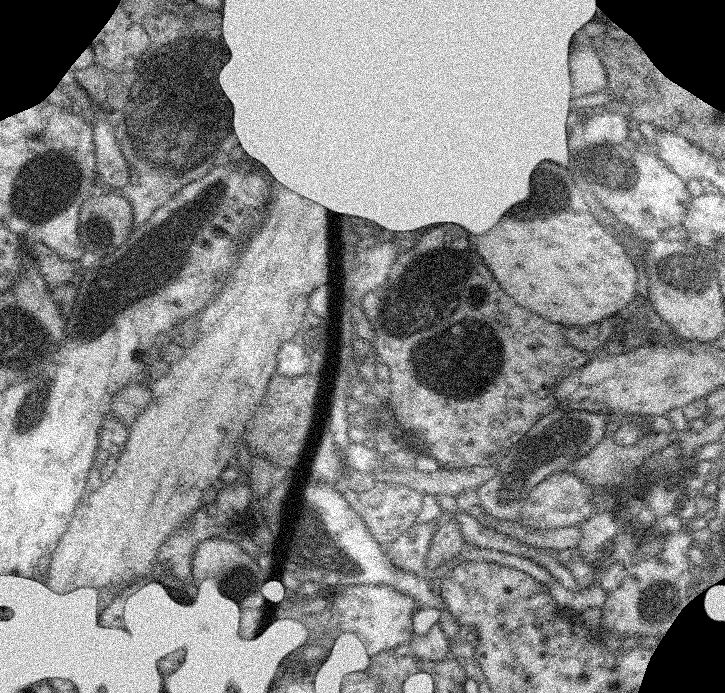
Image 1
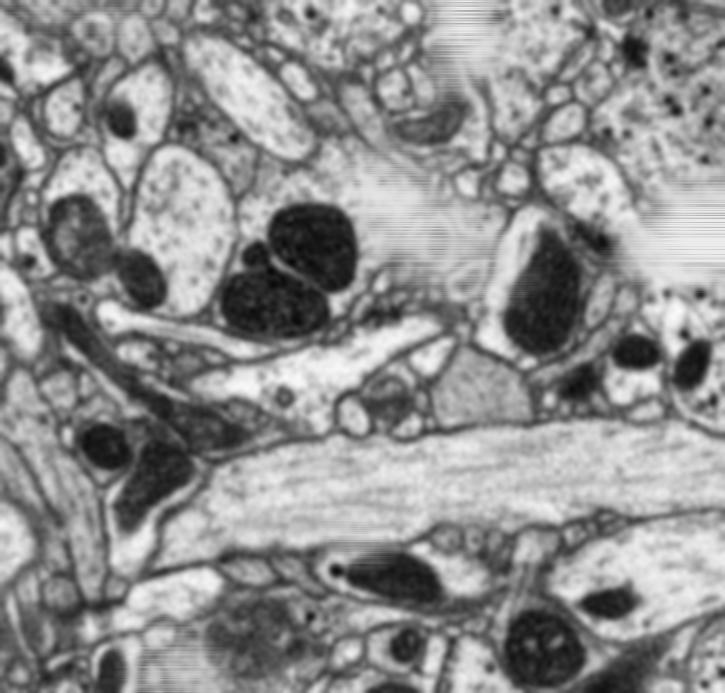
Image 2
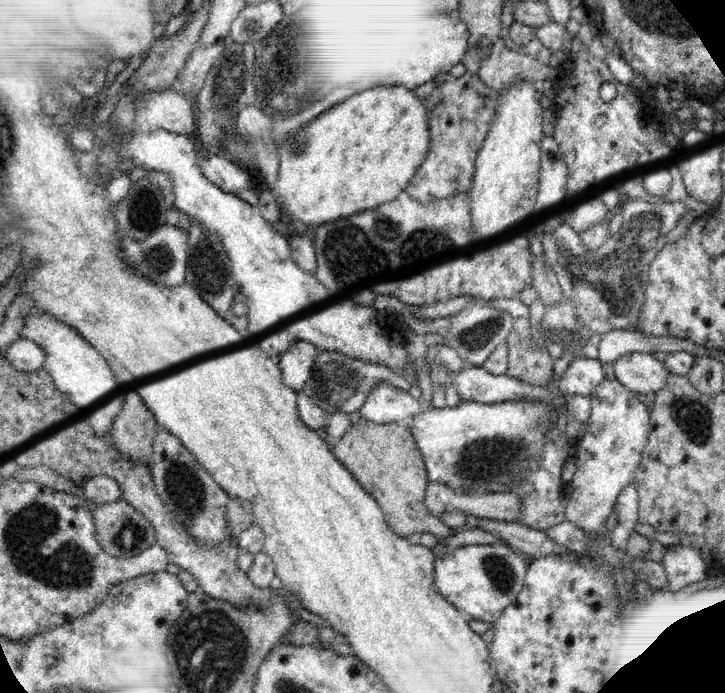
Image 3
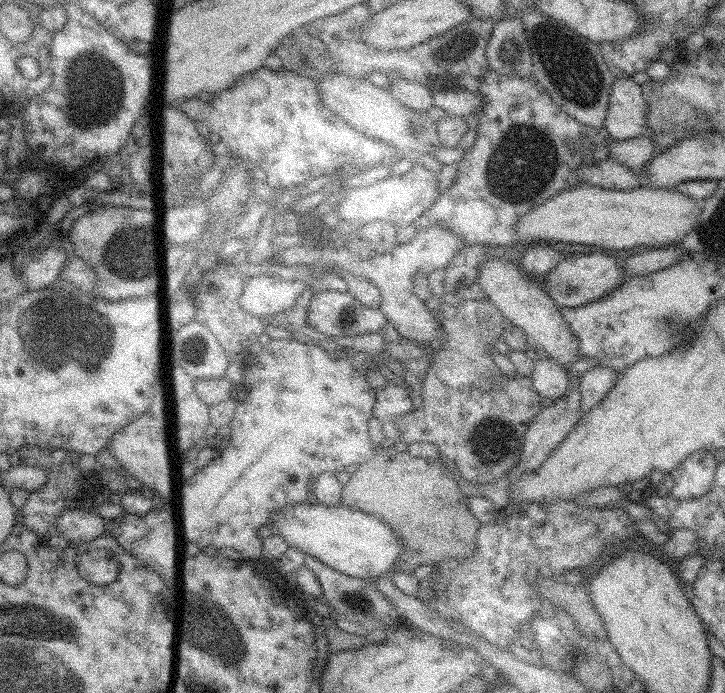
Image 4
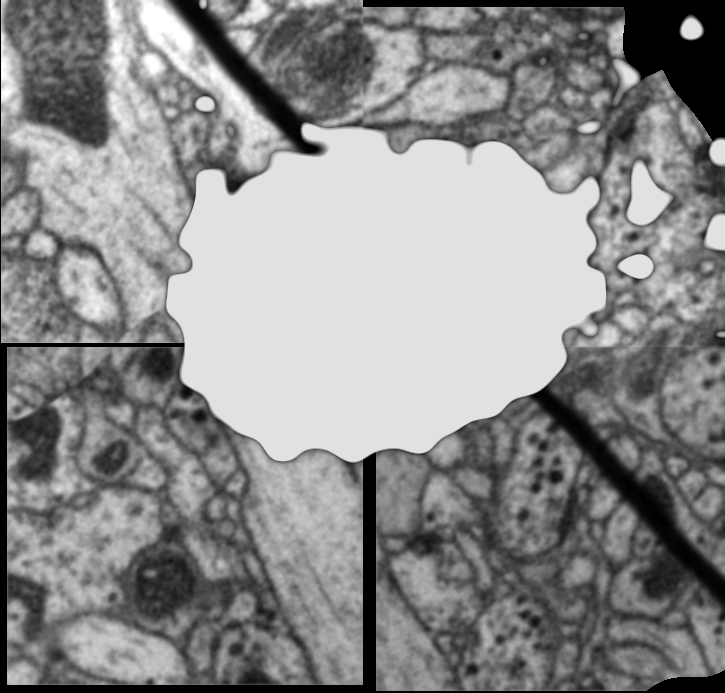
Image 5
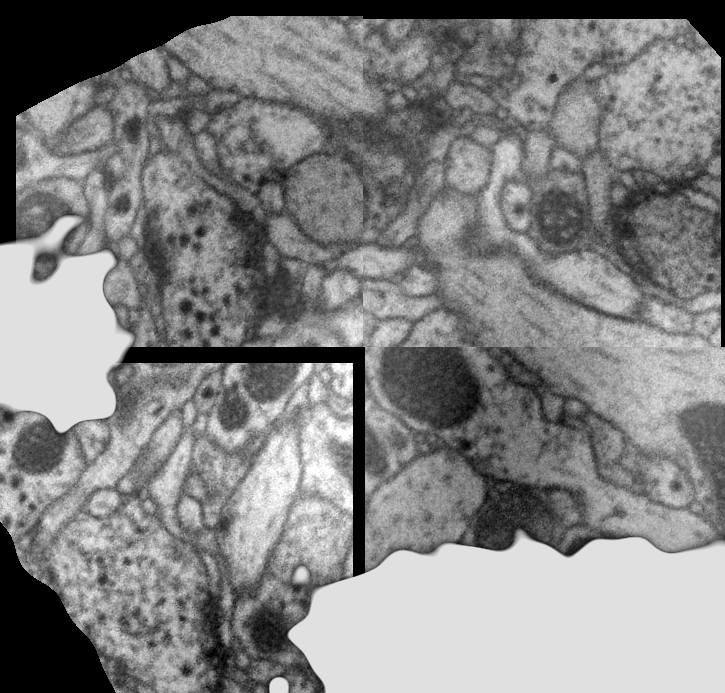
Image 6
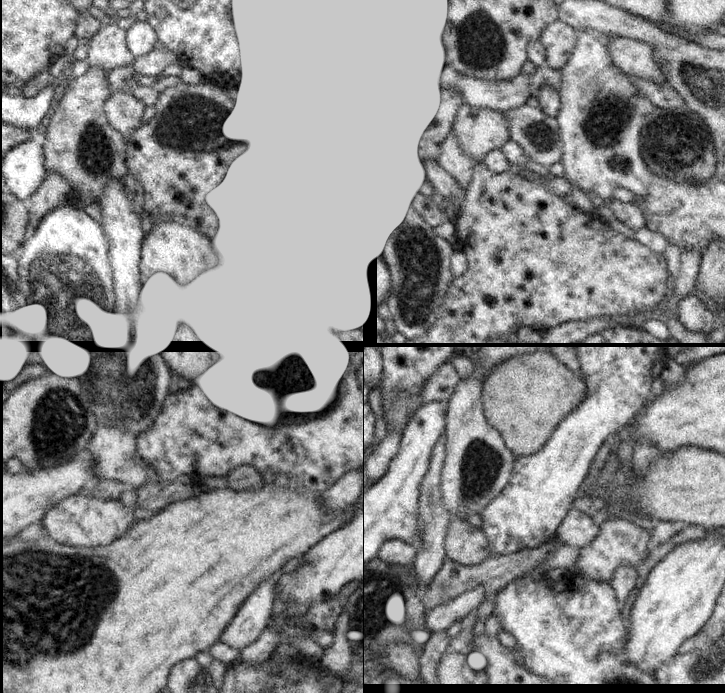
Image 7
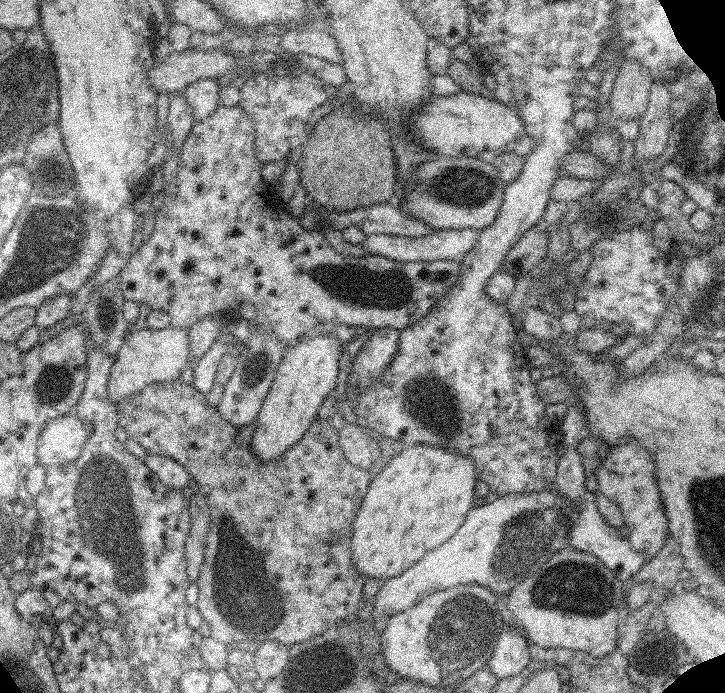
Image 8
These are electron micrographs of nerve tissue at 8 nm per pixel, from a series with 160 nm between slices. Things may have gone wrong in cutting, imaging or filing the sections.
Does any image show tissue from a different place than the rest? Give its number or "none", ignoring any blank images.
4

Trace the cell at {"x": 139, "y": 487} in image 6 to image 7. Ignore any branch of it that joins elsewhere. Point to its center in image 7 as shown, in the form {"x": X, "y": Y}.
{"x": 447, "y": 186}

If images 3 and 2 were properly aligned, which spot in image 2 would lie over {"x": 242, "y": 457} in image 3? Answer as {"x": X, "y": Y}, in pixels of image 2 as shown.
{"x": 399, "y": 510}

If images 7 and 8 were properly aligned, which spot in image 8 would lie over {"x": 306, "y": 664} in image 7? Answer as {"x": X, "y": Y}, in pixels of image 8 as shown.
{"x": 669, "y": 260}

